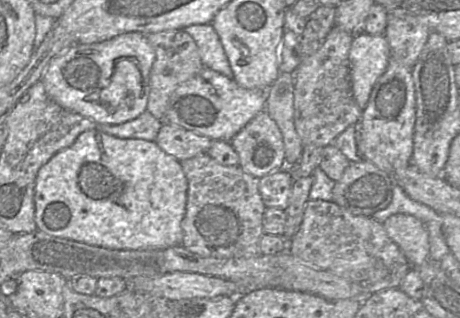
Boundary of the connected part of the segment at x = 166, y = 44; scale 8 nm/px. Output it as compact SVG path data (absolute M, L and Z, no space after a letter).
M184 30L151 33L146 37L156 55L150 72L147 112L164 123L164 114L173 92L181 84L195 77L204 66L194 39Z

